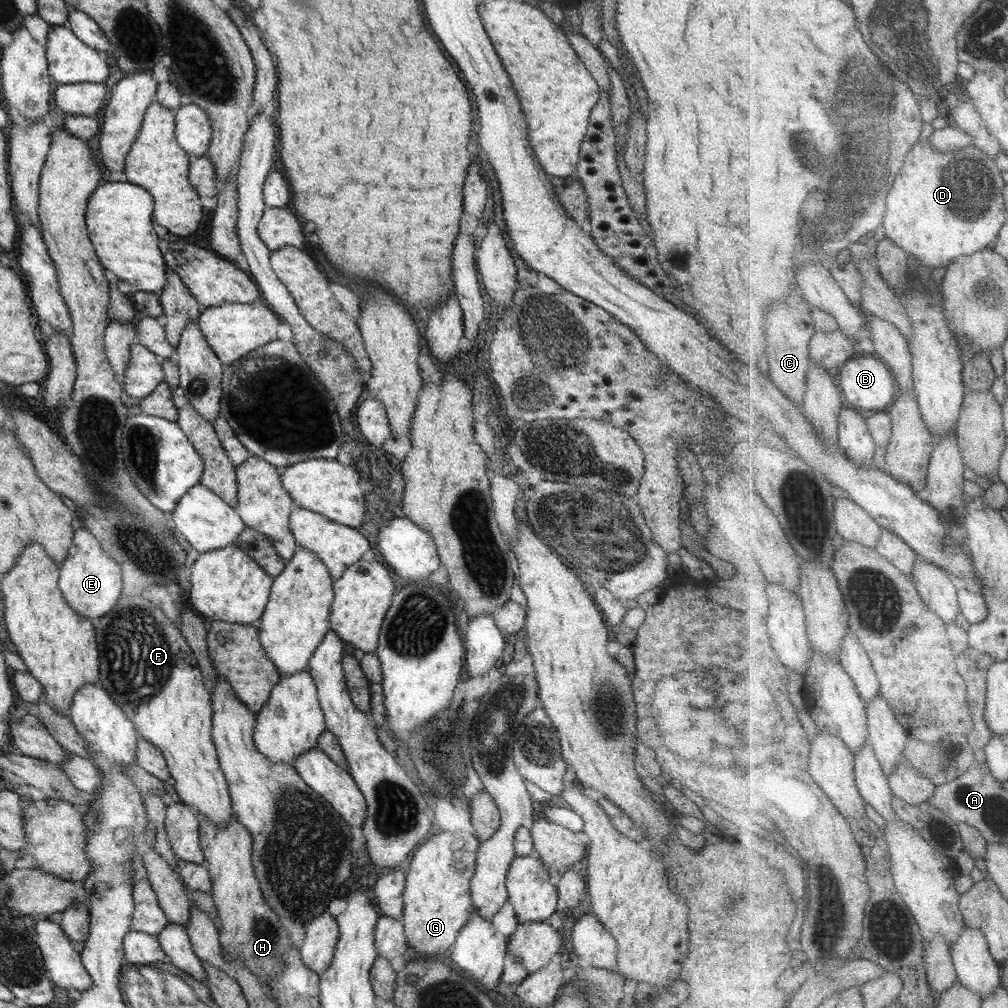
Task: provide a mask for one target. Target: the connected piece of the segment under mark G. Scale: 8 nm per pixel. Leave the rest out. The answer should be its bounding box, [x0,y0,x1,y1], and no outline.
[401,831,477,958]

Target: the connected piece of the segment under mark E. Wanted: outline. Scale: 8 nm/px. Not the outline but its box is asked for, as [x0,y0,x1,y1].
[58,527,122,620]

